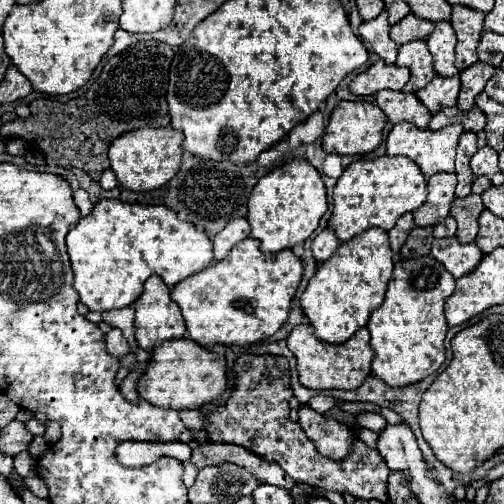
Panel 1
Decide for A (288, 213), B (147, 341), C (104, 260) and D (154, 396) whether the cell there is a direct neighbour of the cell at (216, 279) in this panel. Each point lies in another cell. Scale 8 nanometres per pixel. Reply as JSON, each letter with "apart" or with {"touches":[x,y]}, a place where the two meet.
{"A":{"touches":[267,251]},"B":{"touches":[180,311]},"C":{"touches":[193,273]},"D":{"touches":[195,341]}}

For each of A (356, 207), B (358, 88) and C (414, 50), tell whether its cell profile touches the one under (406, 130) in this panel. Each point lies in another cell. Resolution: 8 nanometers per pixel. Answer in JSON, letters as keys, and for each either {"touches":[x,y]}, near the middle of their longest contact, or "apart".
{"A":{"touches":[409,159]},"B":"apart","C":"apart"}

